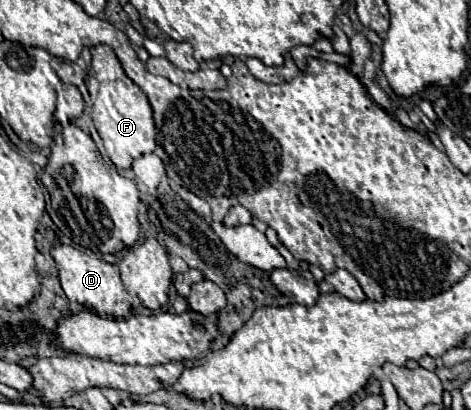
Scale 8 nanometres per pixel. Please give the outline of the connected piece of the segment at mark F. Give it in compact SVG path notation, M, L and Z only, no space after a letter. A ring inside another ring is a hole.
M99 44L91 50L91 54L93 64L87 76L87 90L93 102L93 124L103 138L109 160L117 168L131 168L131 162L139 154L155 150L155 126L151 106L141 88L131 78L127 78L115 52L109 46Z

